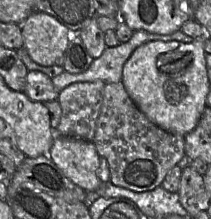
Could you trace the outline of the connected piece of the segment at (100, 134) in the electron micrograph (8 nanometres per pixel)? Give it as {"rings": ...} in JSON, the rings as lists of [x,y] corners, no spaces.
{"rings":[[[105,84],[103,102],[96,123],[93,144],[106,159],[110,182],[135,192],[161,186],[167,173],[185,156],[184,136],[165,131],[151,123],[138,109],[123,84]]]}

